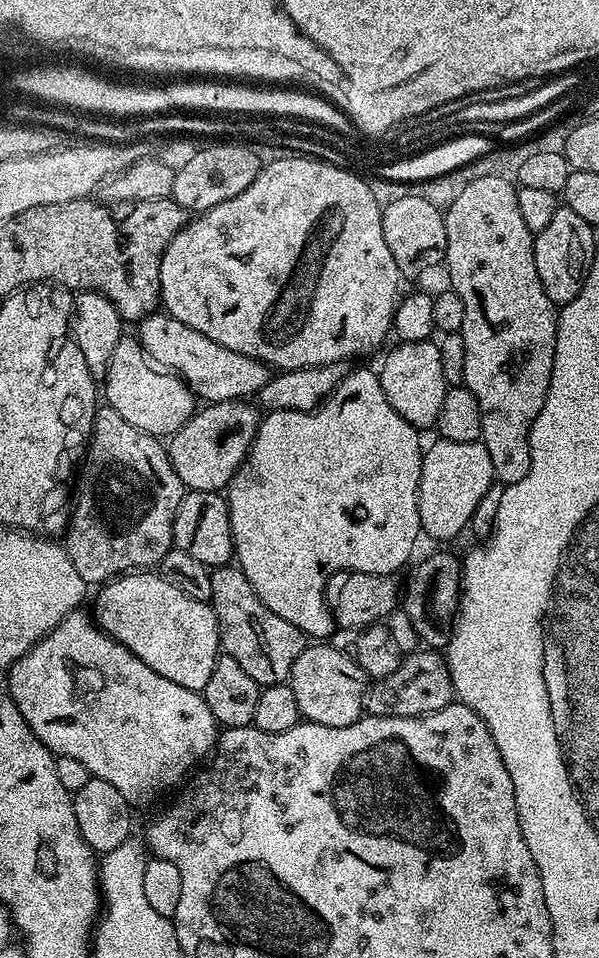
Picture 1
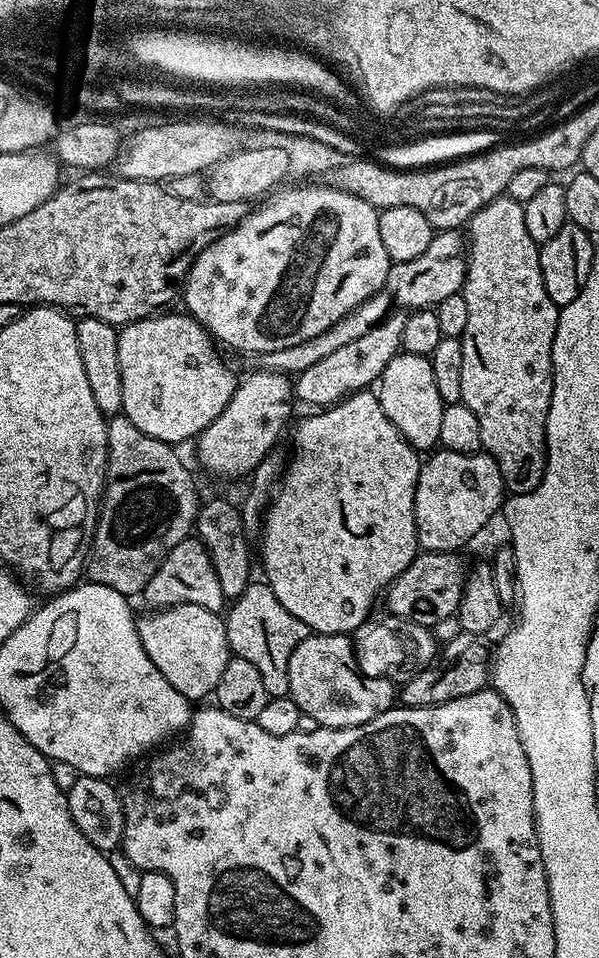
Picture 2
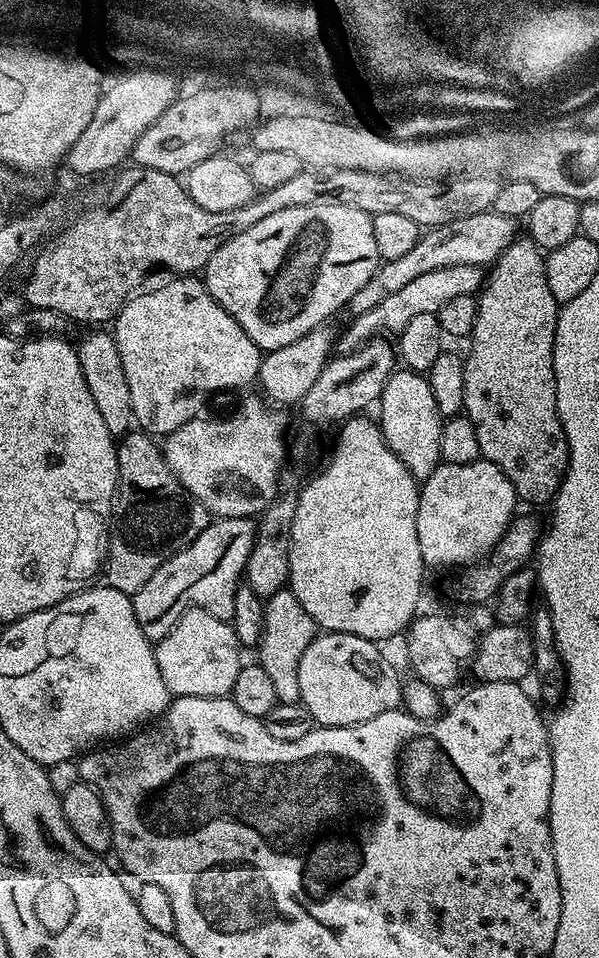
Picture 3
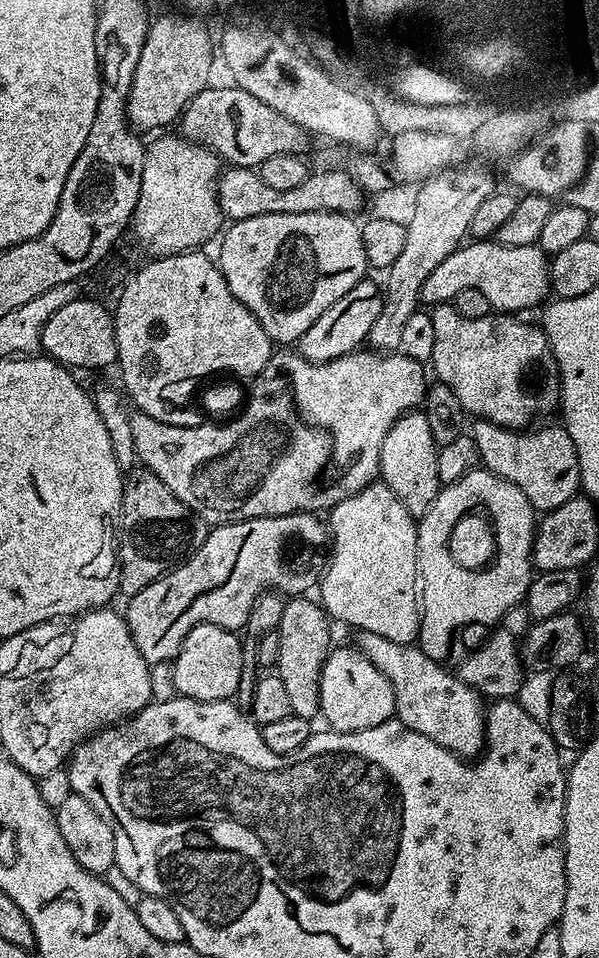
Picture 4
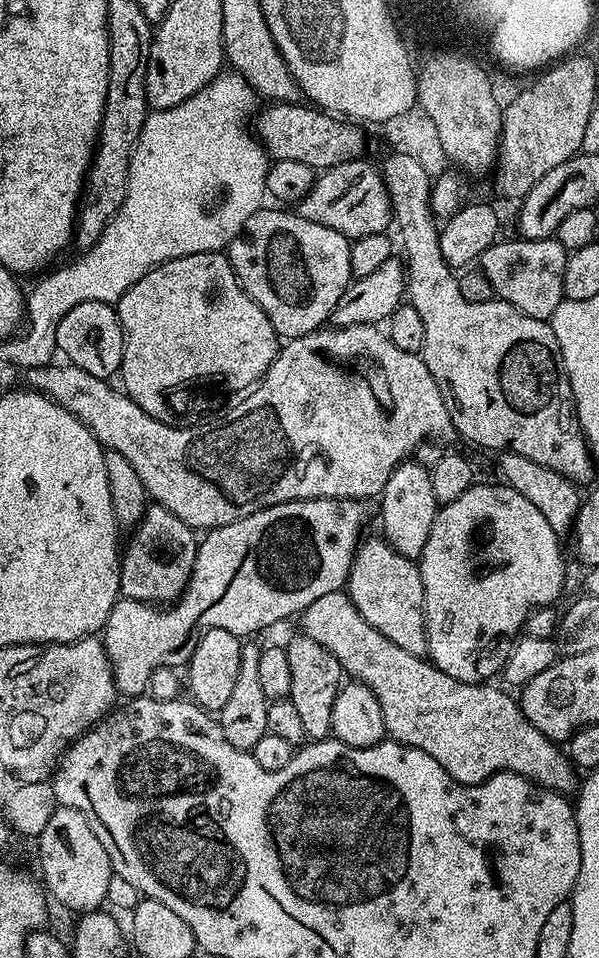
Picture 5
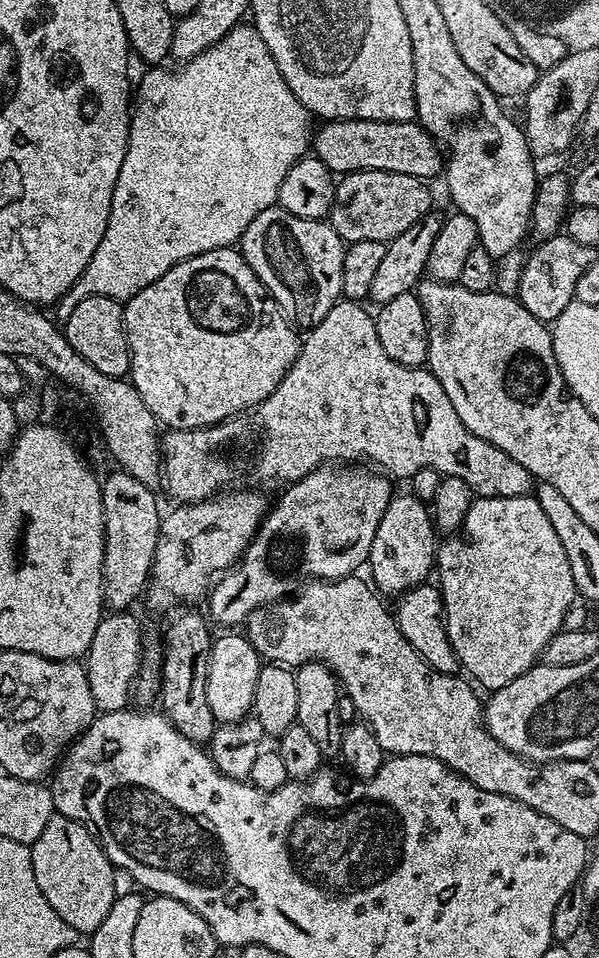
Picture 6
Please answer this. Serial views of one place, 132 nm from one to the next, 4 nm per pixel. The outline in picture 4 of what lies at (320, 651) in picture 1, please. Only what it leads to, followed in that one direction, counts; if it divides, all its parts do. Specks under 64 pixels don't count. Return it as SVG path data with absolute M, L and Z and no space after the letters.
M333 647L320 675L320 716L333 732L357 732L393 719L396 714L394 686L359 648Z

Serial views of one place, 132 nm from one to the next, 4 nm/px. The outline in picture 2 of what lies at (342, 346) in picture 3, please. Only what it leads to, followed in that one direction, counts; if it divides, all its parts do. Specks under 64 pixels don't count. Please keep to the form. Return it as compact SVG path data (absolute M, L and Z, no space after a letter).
M400 310L393 311L379 324L368 328L362 338L349 342L347 346L341 346L327 358L321 358L315 366L302 370L302 374L294 380L295 399L309 404L312 407L309 409L323 410L339 404L345 396L351 396L353 392L371 389L379 381L382 370L386 370L397 352L401 351L402 326L406 326L405 313Z

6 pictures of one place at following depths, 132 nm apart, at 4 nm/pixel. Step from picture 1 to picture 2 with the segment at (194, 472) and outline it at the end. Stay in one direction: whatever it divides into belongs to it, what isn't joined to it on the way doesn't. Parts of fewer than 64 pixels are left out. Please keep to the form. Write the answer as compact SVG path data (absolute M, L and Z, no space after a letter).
M252 370L245 380L243 377L237 383L230 402L226 402L226 410L195 441L201 466L216 476L251 477L264 455L277 447L276 439L292 416L293 400L294 384L289 377L280 372Z

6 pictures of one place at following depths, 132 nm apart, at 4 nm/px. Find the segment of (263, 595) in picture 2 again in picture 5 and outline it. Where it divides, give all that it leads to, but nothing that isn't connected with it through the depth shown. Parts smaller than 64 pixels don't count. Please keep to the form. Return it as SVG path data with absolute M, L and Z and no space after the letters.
M297 634L286 643L290 662L290 694L287 699L294 702L298 710L298 719L302 721L302 730L309 741L328 740L332 730L332 707L334 698L342 687L342 669L338 658L326 646L314 642L314 638Z

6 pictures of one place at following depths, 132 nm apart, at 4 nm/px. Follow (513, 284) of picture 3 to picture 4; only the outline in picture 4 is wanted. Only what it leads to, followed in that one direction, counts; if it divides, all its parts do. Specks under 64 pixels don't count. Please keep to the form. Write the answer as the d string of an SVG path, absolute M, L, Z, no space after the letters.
M482 419L473 424L476 425L473 428L471 425L470 435L478 446L480 464L498 478L506 478L506 482L518 486L537 513L552 512L581 491L578 450L574 450L574 442L562 426L517 430Z

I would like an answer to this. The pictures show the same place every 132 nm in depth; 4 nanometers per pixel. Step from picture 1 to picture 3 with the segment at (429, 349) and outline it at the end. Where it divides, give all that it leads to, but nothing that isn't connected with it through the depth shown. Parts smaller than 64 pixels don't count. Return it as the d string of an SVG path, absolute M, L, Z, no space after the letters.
M407 370L393 371L378 401L378 423L390 450L410 470L417 482L423 482L441 463L440 425L442 417L434 402L427 375Z

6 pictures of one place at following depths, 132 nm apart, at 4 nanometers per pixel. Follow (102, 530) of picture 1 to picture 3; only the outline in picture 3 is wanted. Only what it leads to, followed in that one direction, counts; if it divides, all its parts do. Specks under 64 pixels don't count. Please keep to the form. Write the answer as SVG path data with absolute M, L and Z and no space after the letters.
M133 430L128 435L119 437L116 450L118 474L114 511L110 517L108 533L106 584L107 587L129 594L142 590L142 586L146 586L146 582L154 578L158 566L162 566L175 552L181 552L187 544L194 542L194 538L198 538L198 534L202 534L202 530L206 530L206 526L210 523L208 509L180 485L180 479L173 474L166 462L161 445L155 442L157 443L149 433Z

